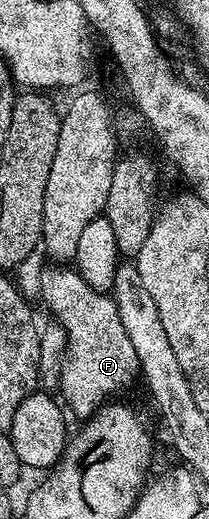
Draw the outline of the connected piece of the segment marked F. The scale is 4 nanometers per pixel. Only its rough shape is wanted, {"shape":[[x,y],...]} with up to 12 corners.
{"shape":[[40,273],[64,329],[59,396],[87,419],[141,376],[108,293]]}

